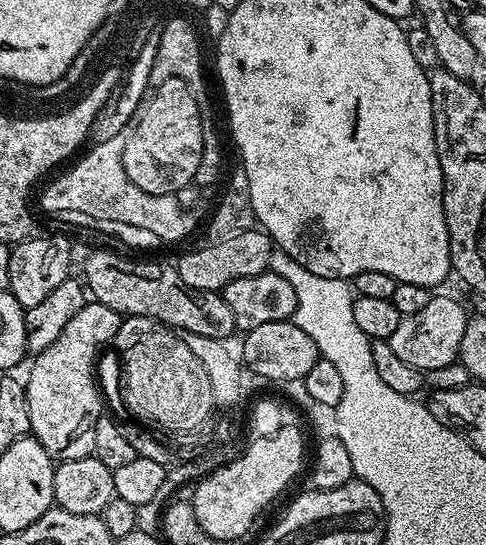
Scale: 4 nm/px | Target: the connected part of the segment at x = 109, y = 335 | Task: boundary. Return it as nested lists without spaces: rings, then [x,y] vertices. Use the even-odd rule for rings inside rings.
[[[88,300],[81,311],[65,323],[65,331],[61,331],[45,351],[34,354],[31,374],[25,377],[30,436],[37,438],[56,462],[85,459],[95,452],[93,431],[97,419],[105,413],[99,385],[95,382],[95,356],[119,337],[120,320],[121,314],[113,311],[113,307]]]

